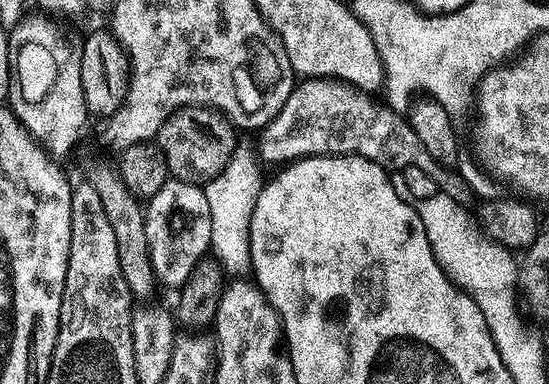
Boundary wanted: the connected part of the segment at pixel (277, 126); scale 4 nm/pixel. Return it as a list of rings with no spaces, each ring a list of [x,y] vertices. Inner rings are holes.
[[[306,79],[296,82],[285,105],[258,132],[260,164],[286,165],[309,155],[363,155],[386,167],[388,172],[402,173],[401,159],[411,155],[429,158],[410,122],[395,109],[374,107],[368,94],[335,79]]]

